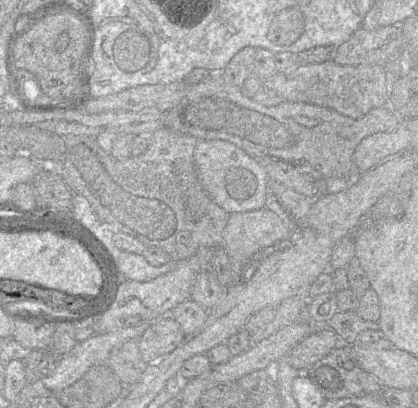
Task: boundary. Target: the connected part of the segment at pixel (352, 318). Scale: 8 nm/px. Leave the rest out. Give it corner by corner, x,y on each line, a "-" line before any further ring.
338,311
328,322
328,328
333,330
342,343
353,345
358,335
366,330
379,330
378,321
368,321
361,318
356,311

